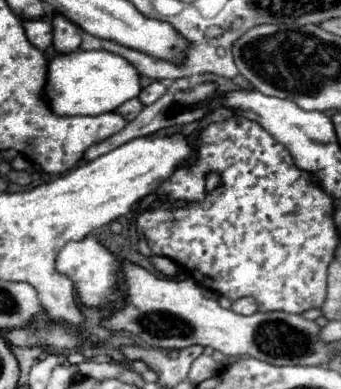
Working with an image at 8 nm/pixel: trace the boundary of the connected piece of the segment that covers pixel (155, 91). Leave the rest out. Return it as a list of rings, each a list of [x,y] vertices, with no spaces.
[[[154,80],[154,82],[150,82],[142,92],[140,92],[140,100],[144,102],[144,106],[148,106],[148,104],[152,104],[152,102],[156,102],[162,94],[166,92],[166,86],[164,86],[164,82],[158,82],[158,80]]]

